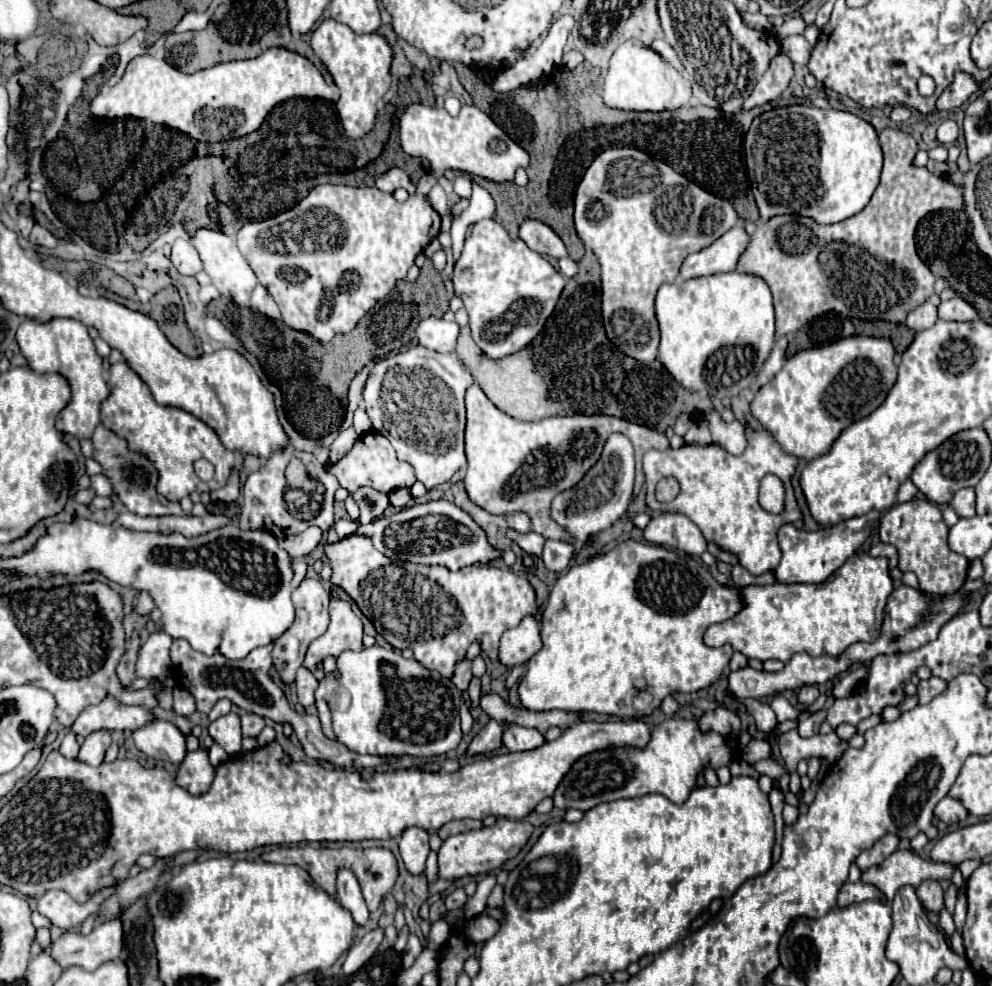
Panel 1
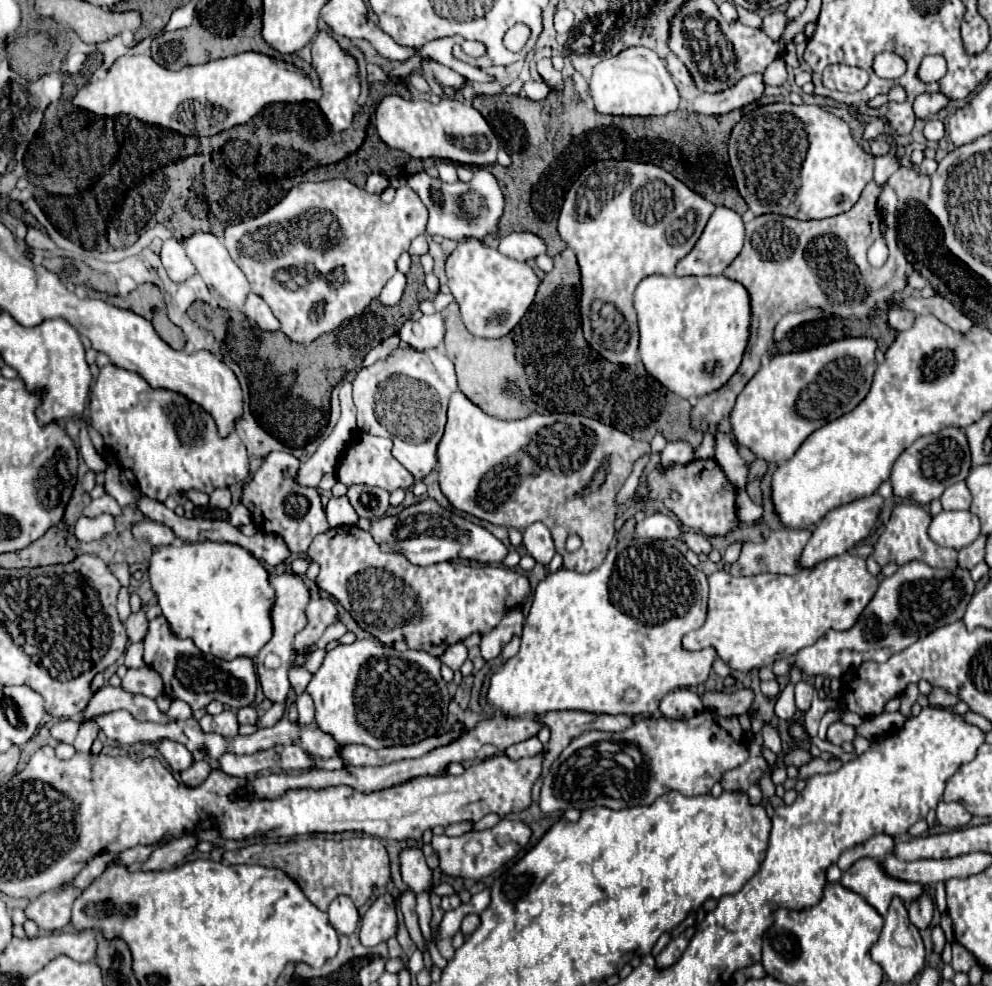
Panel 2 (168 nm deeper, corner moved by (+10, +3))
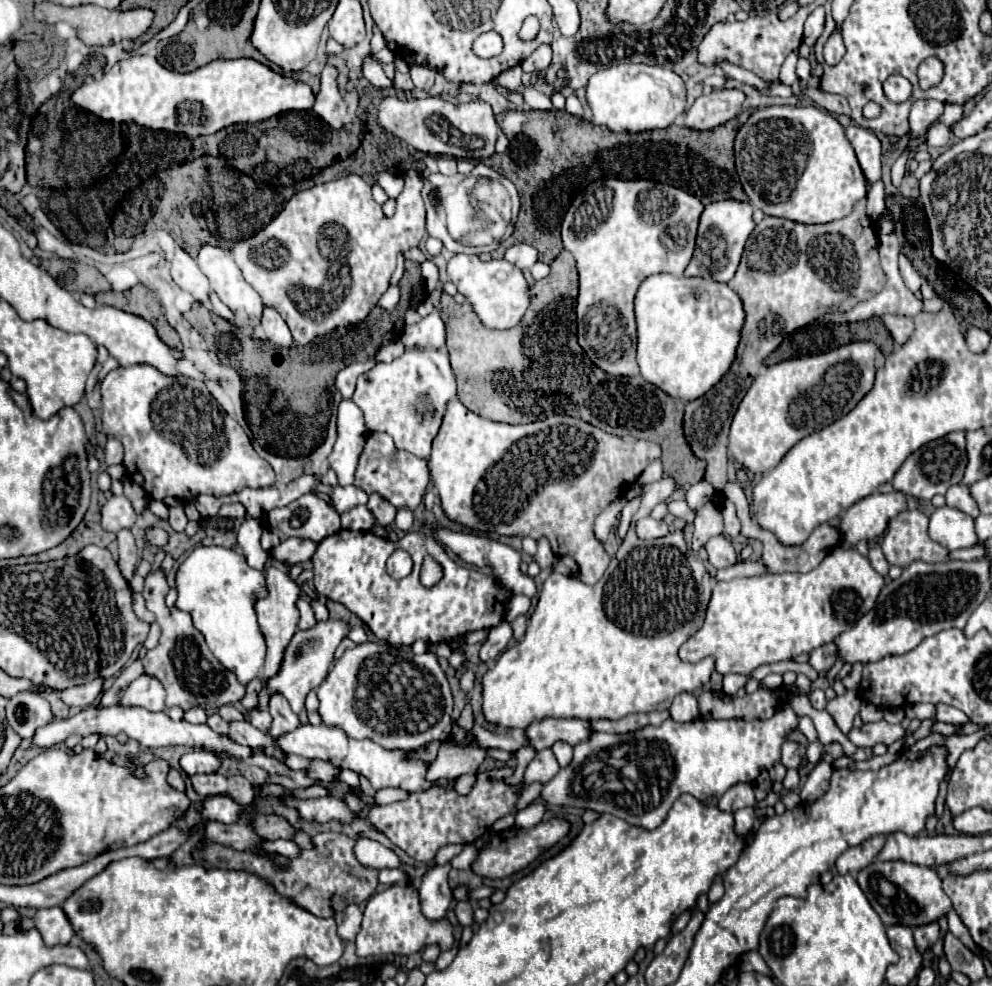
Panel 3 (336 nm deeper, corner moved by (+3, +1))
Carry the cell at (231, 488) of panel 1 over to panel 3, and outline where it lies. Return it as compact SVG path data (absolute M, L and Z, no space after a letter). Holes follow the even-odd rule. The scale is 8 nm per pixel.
M224 504L218 512L224 518L244 518L246 516L246 508L242 504Z

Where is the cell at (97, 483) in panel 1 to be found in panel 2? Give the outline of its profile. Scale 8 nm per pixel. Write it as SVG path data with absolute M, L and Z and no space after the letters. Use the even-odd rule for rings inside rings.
M109 466L107 472L105 472L105 490L107 494L111 494L121 506L129 506L129 508L137 508L137 502L141 498L141 494L133 488L125 488L121 484L121 478L119 478L119 468L117 466Z

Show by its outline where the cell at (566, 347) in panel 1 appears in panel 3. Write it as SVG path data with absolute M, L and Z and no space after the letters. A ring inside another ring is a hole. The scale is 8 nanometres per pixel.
M562 250L558 258L550 264L550 274L542 280L538 280L530 292L530 308L524 314L522 322L510 330L486 330L472 306L468 302L458 304L452 296L442 294L440 308L442 308L442 320L446 322L446 346L450 352L452 370L456 374L458 382L458 398L460 402L476 412L482 418L494 420L494 422L508 422L508 424L526 424L534 420L542 420L546 416L554 414L568 414L580 420L590 422L592 426L598 426L600 430L606 430L616 436L634 436L644 438L650 442L660 444L662 448L662 464L664 474L672 474L678 482L678 488L690 486L698 482L704 476L706 462L696 458L692 452L686 436L684 436L684 402L668 396L664 390L652 386L642 376L624 378L624 376L612 376L604 370L600 370L582 350L578 344L578 324L576 324L576 296L578 296L578 268L576 260L570 252Z

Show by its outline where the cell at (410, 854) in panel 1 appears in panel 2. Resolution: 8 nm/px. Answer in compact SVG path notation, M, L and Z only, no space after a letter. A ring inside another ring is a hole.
M407 848L401 852L401 874L413 894L431 894L433 870L427 866L425 856L419 848Z

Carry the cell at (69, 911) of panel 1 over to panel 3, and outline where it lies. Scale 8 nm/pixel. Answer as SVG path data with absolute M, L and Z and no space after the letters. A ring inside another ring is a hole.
M60 906L36 910L34 924L36 924L36 930L42 934L46 946L68 944L70 938L74 936L72 924L68 922L68 918Z

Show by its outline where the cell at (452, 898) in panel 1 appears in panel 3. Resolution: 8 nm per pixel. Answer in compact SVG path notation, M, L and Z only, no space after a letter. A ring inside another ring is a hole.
M456 902L454 912L456 912L456 918L458 918L458 922L462 926L470 926L472 924L472 912L474 912L474 908L472 908L470 902Z

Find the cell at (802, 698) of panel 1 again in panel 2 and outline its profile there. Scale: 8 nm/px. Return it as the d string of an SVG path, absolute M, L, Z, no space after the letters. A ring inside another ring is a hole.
M805 680L795 684L795 702L797 702L797 708L807 712L809 706L811 706L811 700L813 700L813 688Z

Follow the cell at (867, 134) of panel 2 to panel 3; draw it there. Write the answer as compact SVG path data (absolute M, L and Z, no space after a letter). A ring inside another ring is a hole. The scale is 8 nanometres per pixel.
M860 126L846 128L846 136L856 150L856 158L862 166L862 172L866 174L868 182L872 184L874 180L880 178L880 158L882 158L880 140L876 138L876 134L872 130L866 130Z

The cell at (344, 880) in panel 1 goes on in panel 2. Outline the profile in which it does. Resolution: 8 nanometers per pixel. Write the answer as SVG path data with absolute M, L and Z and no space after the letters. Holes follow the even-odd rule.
M337 896L331 902L327 914L329 914L329 924L339 934L351 934L351 932L355 932L355 928L359 924L359 912L349 896Z

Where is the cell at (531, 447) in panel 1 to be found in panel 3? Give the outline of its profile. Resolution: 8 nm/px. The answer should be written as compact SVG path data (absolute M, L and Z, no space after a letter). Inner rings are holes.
M452 398L448 402L448 408L446 408L446 414L444 414L444 420L442 420L442 430L438 432L438 436L434 438L434 446L432 446L432 454L430 454L430 462L428 462L428 468L430 468L430 476L432 476L432 482L440 494L440 500L442 500L442 508L444 512L448 514L450 520L454 522L460 522L472 530L480 530L480 532L496 532L496 534L506 534L506 536L530 536L530 538L540 538L540 536L546 536L552 544L552 550L556 556L578 556L574 558L578 568L580 568L580 580L586 582L586 584L594 584L598 582L608 564L610 564L610 556L606 554L604 550L604 544L600 540L596 540L594 536L594 520L596 516L618 496L622 496L626 492L626 488L630 488L636 478L642 474L642 470L646 468L646 464L660 456L660 446L654 444L654 442L648 442L648 440L632 440L632 442L626 442L614 434L608 434L608 432L602 432L600 428L584 422L584 420L578 420L578 418L572 418L572 416L550 416L546 420L538 420L538 422L530 422L530 424L500 424L500 422L492 422L492 420L486 420L470 410L466 410L466 406L458 400L458 398Z

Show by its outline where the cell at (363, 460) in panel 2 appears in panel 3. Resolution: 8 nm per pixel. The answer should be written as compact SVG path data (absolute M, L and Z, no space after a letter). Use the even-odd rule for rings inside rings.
M380 432L368 434L364 452L362 452L358 468L356 468L354 486L362 488L366 494L372 494L372 492L382 494L396 508L406 506L406 508L414 510L422 502L428 482L430 482L430 472L428 472L426 460L414 458L410 452L398 450L388 434L380 434Z

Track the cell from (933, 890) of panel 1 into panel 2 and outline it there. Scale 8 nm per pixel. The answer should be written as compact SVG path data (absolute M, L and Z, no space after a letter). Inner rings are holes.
M923 894L919 900L911 902L907 912L909 912L909 920L913 926L917 926L919 930L925 930L931 926L931 920L933 920L933 902L929 898L929 894Z

